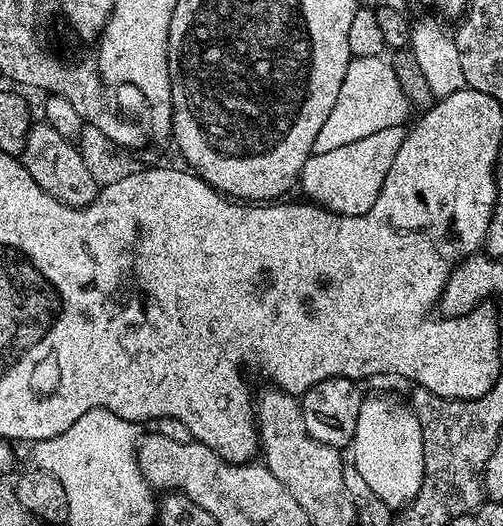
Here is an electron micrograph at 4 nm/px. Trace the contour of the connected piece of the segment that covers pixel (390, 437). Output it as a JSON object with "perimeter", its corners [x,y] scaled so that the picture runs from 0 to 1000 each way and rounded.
{"perimeter":[[[761,749],[724,755],[710,791],[704,856],[702,884],[718,897],[718,913],[742,928],[763,962],[799,966],[825,949],[841,918],[845,859],[837,806],[807,762],[791,764]]]}

